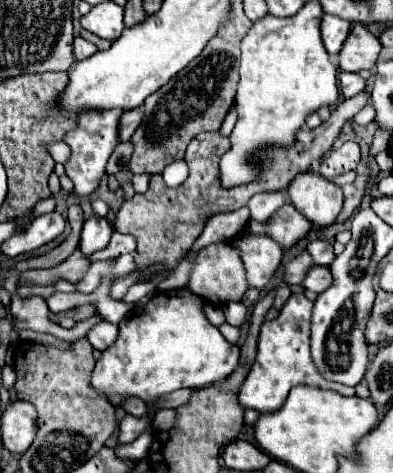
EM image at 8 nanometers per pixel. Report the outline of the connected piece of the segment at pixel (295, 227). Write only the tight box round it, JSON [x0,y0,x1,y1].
[250,203,312,249]

